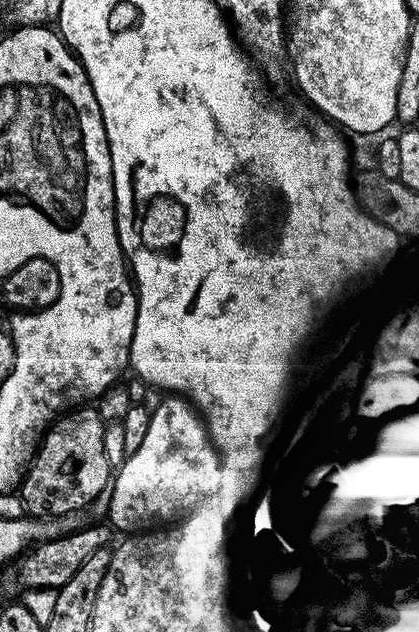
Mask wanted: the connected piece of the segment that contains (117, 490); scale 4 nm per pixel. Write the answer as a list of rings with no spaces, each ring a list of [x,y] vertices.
[[[164,397],[156,408],[154,406],[151,408],[146,437],[142,437],[142,445],[138,445],[135,453],[127,456],[124,462],[119,464],[117,471],[120,472],[117,475],[115,472],[110,483],[110,494],[107,496],[107,499],[109,498],[107,522],[117,532],[128,531],[124,533],[143,532],[155,524],[152,523],[155,519],[171,520],[181,513],[187,513],[201,506],[207,500],[204,498],[214,494],[216,486],[221,486],[222,483],[216,446],[208,438],[208,429],[204,426],[204,421],[196,408],[183,397]]]

